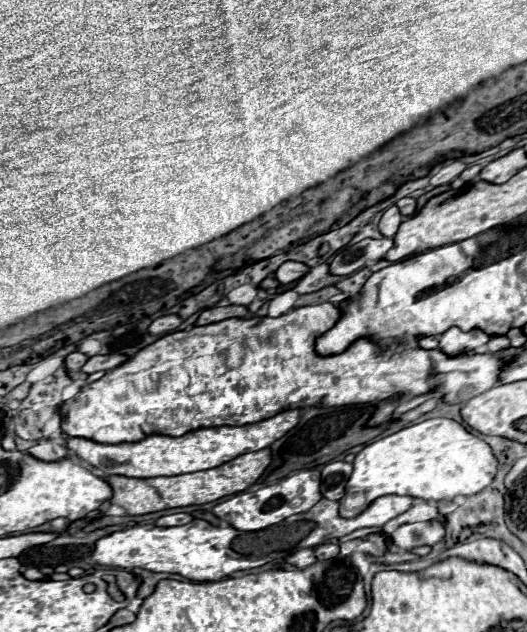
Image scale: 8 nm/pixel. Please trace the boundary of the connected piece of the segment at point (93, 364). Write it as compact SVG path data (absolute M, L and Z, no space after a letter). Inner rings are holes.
M99 354L99 356L93 356L93 358L87 360L87 364L83 366L83 372L87 372L87 374L97 372L97 370L109 372L109 370L121 366L127 360L129 360L129 356L125 356L125 354L107 354L107 356L101 356Z

